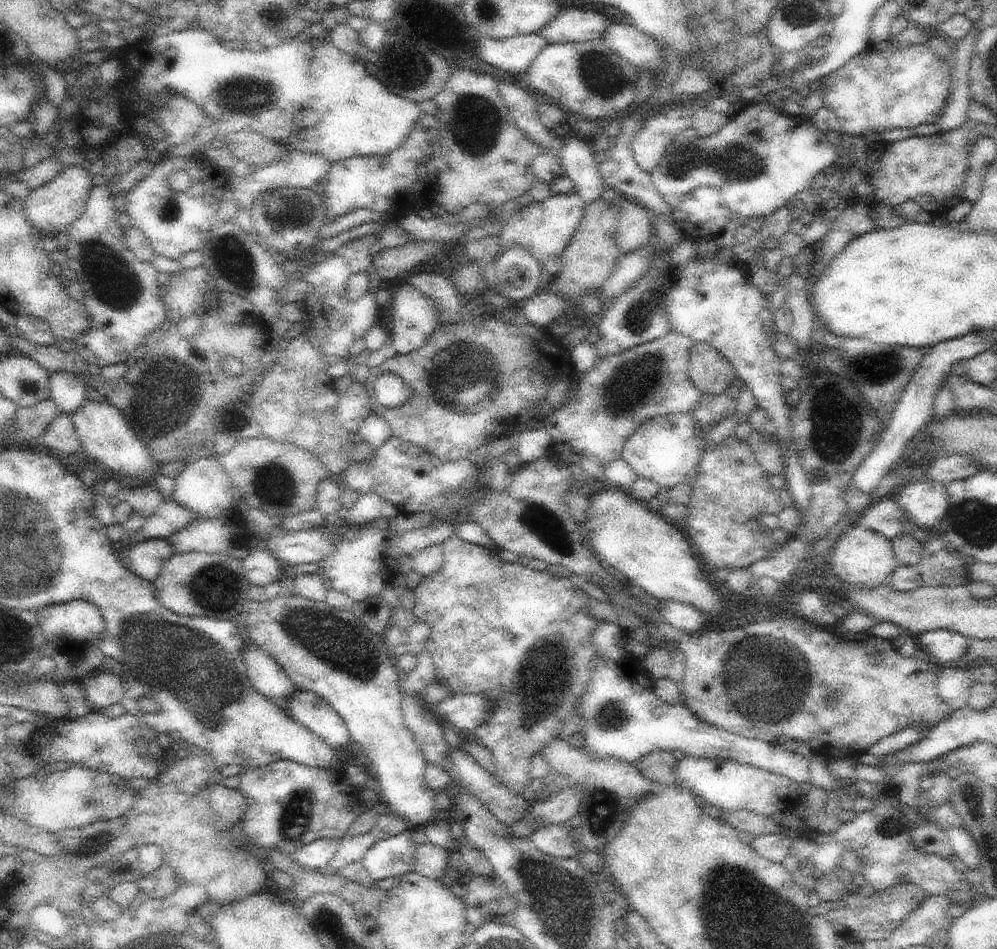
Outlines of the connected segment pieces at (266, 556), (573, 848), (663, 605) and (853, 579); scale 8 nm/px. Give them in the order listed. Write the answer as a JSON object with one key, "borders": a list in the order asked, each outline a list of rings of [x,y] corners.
{"borders":[[[[255,549],[242,560],[244,574],[251,585],[267,586],[276,580],[281,581],[288,568],[270,550]]],[[[546,824],[538,826],[530,840],[534,846],[555,858],[575,858],[580,852],[580,846],[572,838],[568,825]]],[[[675,600],[660,601],[659,613],[664,616],[665,622],[668,622],[675,630],[682,630],[688,634],[704,630],[707,619],[692,604],[684,604],[684,602],[676,602]]],[[[853,522],[832,547],[829,563],[831,572],[840,578],[841,583],[848,582],[865,588],[876,588],[890,583],[894,570],[901,565],[894,555],[890,541],[882,534]]]]}

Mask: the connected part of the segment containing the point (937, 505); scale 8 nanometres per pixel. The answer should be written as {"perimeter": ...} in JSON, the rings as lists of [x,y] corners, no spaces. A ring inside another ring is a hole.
{"perimeter":[[[927,478],[906,484],[896,499],[903,512],[927,532],[938,532],[948,513],[946,485]]]}

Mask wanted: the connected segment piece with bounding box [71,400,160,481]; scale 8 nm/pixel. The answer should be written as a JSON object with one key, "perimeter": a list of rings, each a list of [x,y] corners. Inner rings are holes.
{"perimeter":[[[86,400],[82,404],[82,408],[78,408],[71,418],[85,452],[113,473],[119,472],[121,475],[141,478],[145,481],[154,480],[154,477],[160,473],[160,462],[154,460],[154,456],[150,454],[146,444],[134,434],[121,414],[121,410],[112,406],[108,401]]]}

